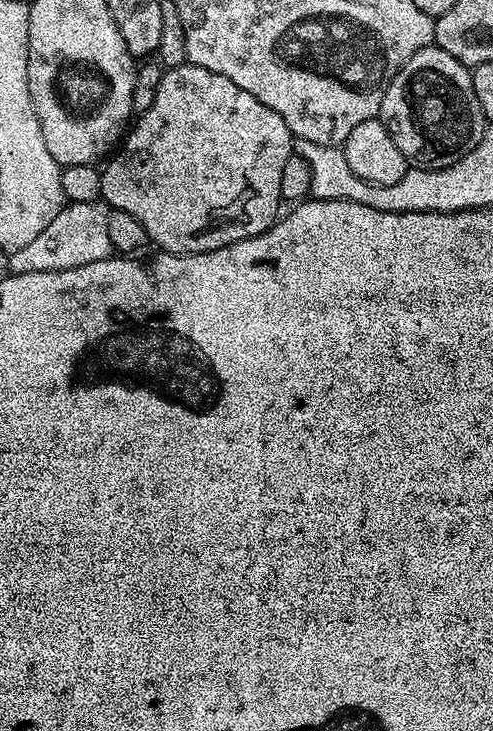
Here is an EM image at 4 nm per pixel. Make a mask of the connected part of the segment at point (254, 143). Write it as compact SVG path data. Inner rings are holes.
M185 62L176 68L165 71L162 82L158 82L158 94L154 94L154 102L150 105L150 110L141 112L135 117L130 131L123 137L122 147L103 165L100 174L102 178L100 194L103 203L109 209L134 214L134 218L138 218L138 222L142 222L149 241L153 245L157 244L160 247L157 249L163 250L165 253L174 256L188 256L192 252L218 250L222 246L230 246L234 242L242 242L246 238L262 234L276 223L282 212L280 209L282 207L280 199L282 166L286 166L288 159L293 156L293 139L292 131L288 129L286 122L282 122L282 118L278 118L278 114L274 114L274 110L270 110L270 106L262 106L262 102L258 102L258 98L254 98L254 94L246 94L246 90L242 90L242 86L234 86L234 82L230 82L230 78L226 78L222 74L214 74L214 70L206 70L202 66L194 66Z

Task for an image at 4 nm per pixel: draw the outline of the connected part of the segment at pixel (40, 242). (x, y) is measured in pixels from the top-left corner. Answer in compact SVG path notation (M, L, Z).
M82 202L74 204L65 203L58 218L29 242L23 250L11 253L8 258L9 273L17 272L57 272L70 270L78 266L86 266L90 262L109 259L114 249L110 242L110 233L106 226L109 209L103 203Z

